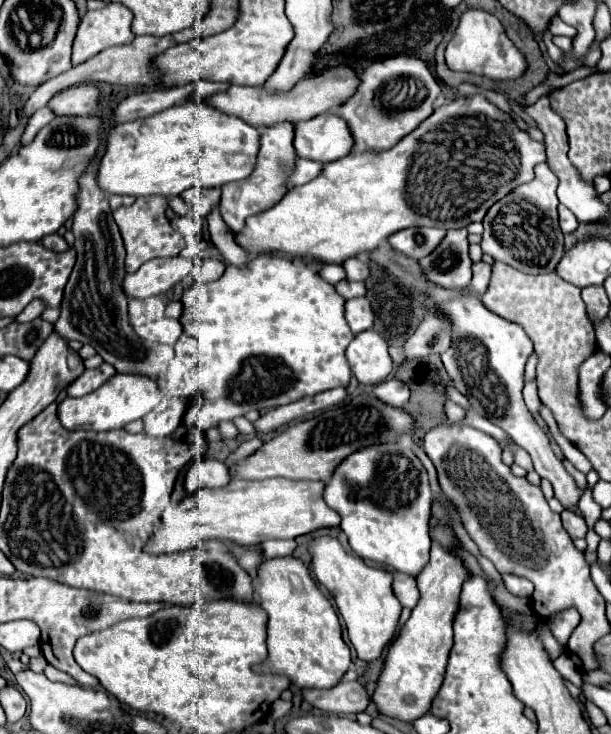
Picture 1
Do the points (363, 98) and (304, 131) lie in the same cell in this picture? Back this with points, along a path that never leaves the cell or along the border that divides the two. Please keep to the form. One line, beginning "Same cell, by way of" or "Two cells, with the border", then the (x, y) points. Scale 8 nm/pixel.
Two cells, with the border (332, 111), (333, 114), (345, 120), (351, 131), (352, 139), (354, 140), (351, 153)

